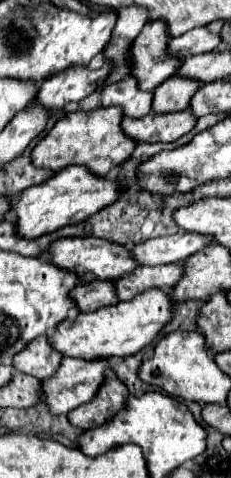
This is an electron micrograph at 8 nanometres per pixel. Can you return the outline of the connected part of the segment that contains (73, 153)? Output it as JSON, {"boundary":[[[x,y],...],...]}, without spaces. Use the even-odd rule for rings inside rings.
{"boundary":[[[100,107],[88,113],[86,111],[68,113],[32,149],[32,163],[40,169],[50,169],[52,173],[62,171],[68,165],[84,165],[96,177],[104,177],[112,167],[124,163],[132,155],[136,145],[136,141],[122,133],[120,121],[122,121],[120,107]]]}

